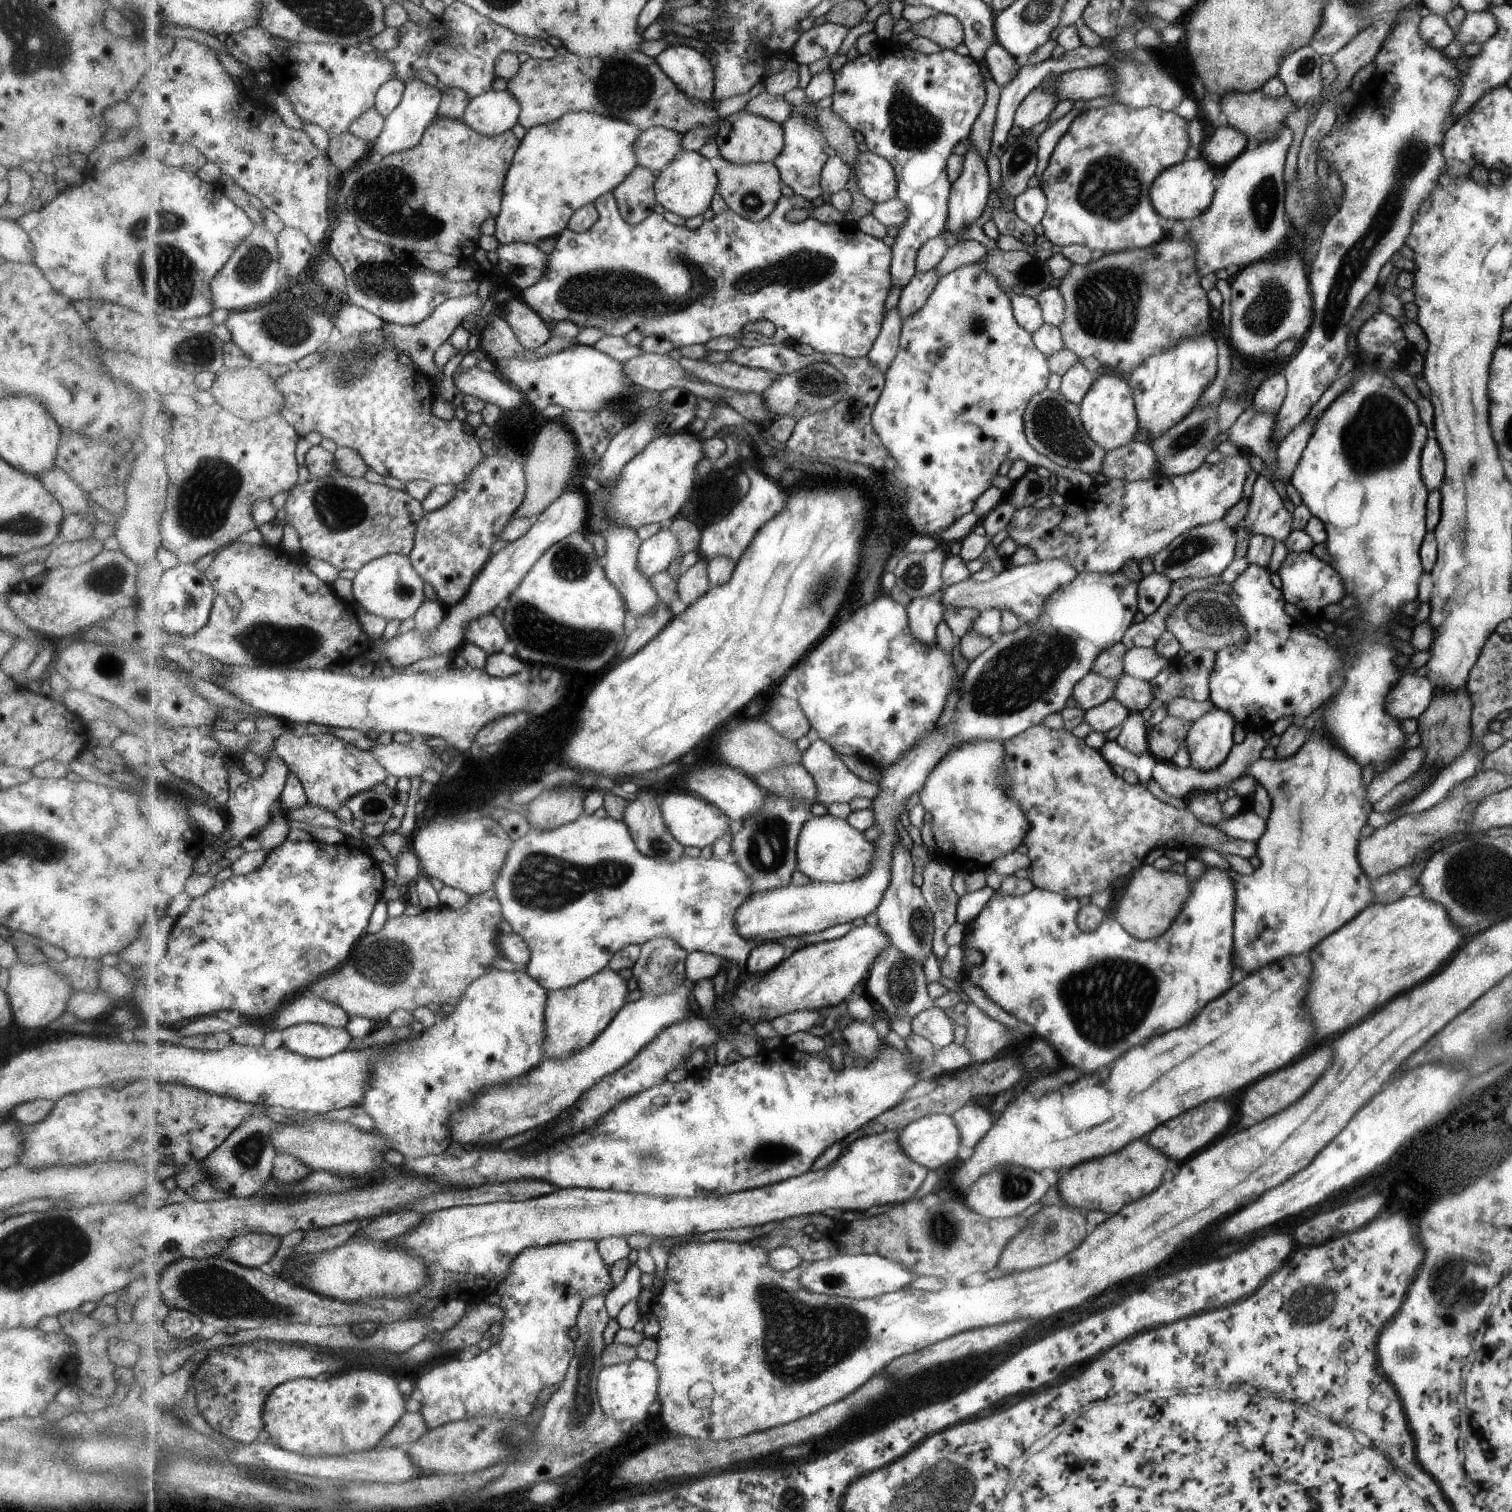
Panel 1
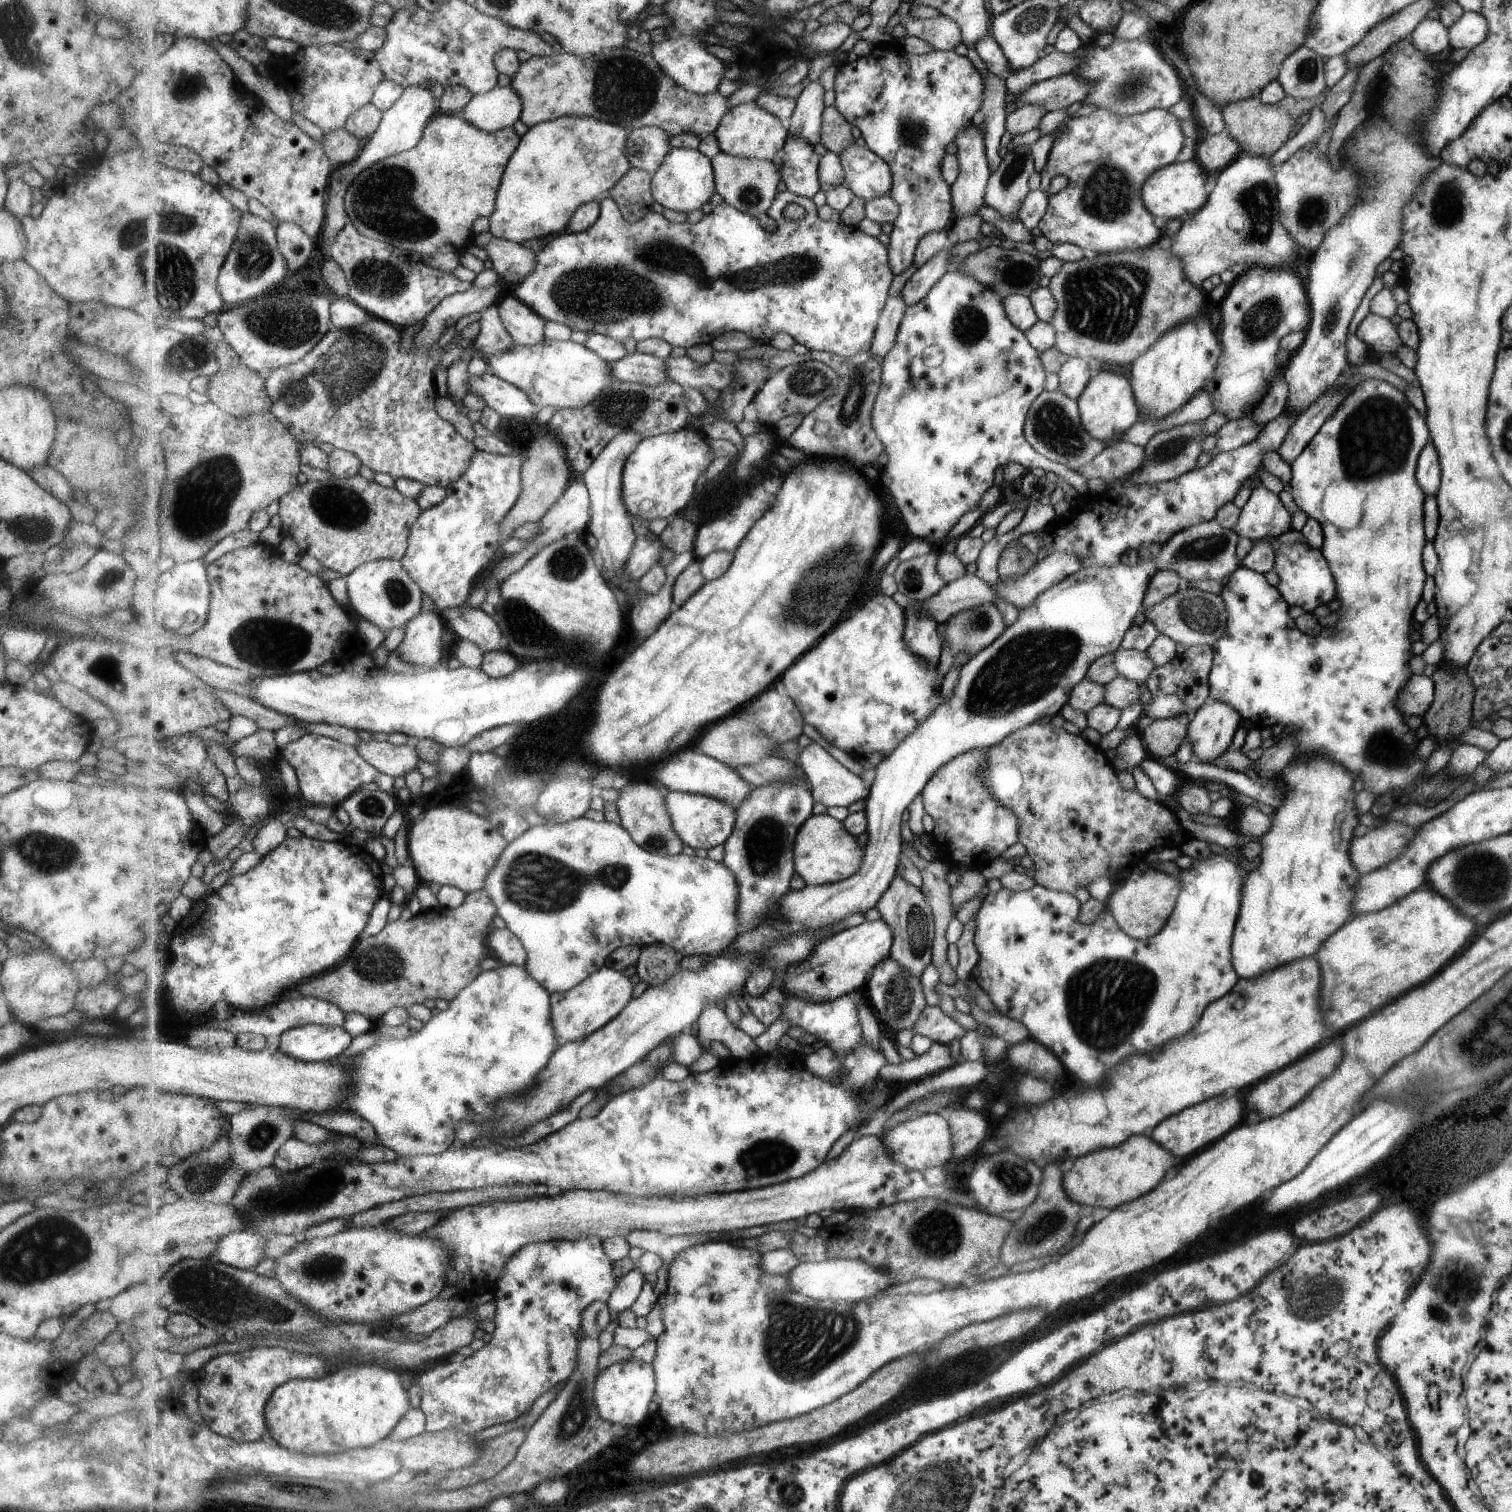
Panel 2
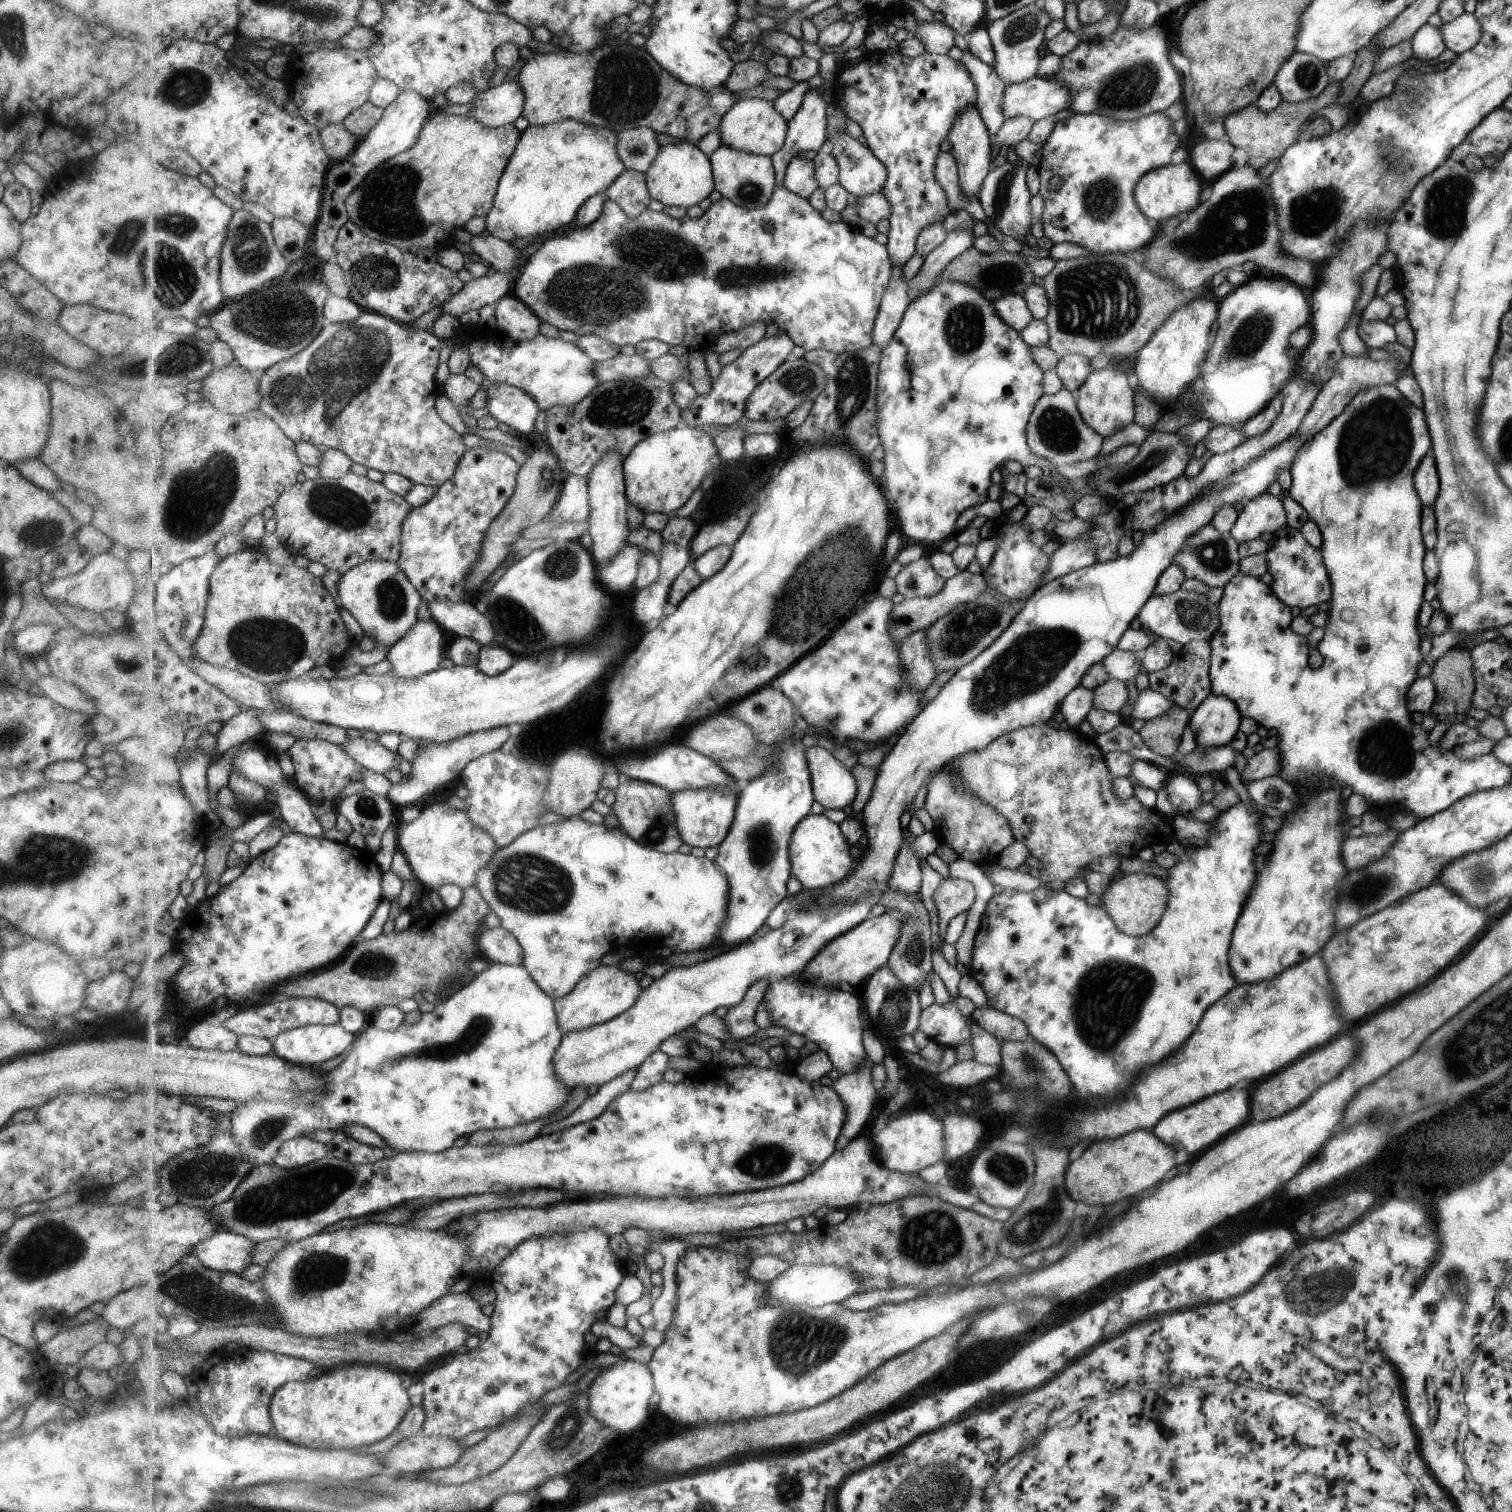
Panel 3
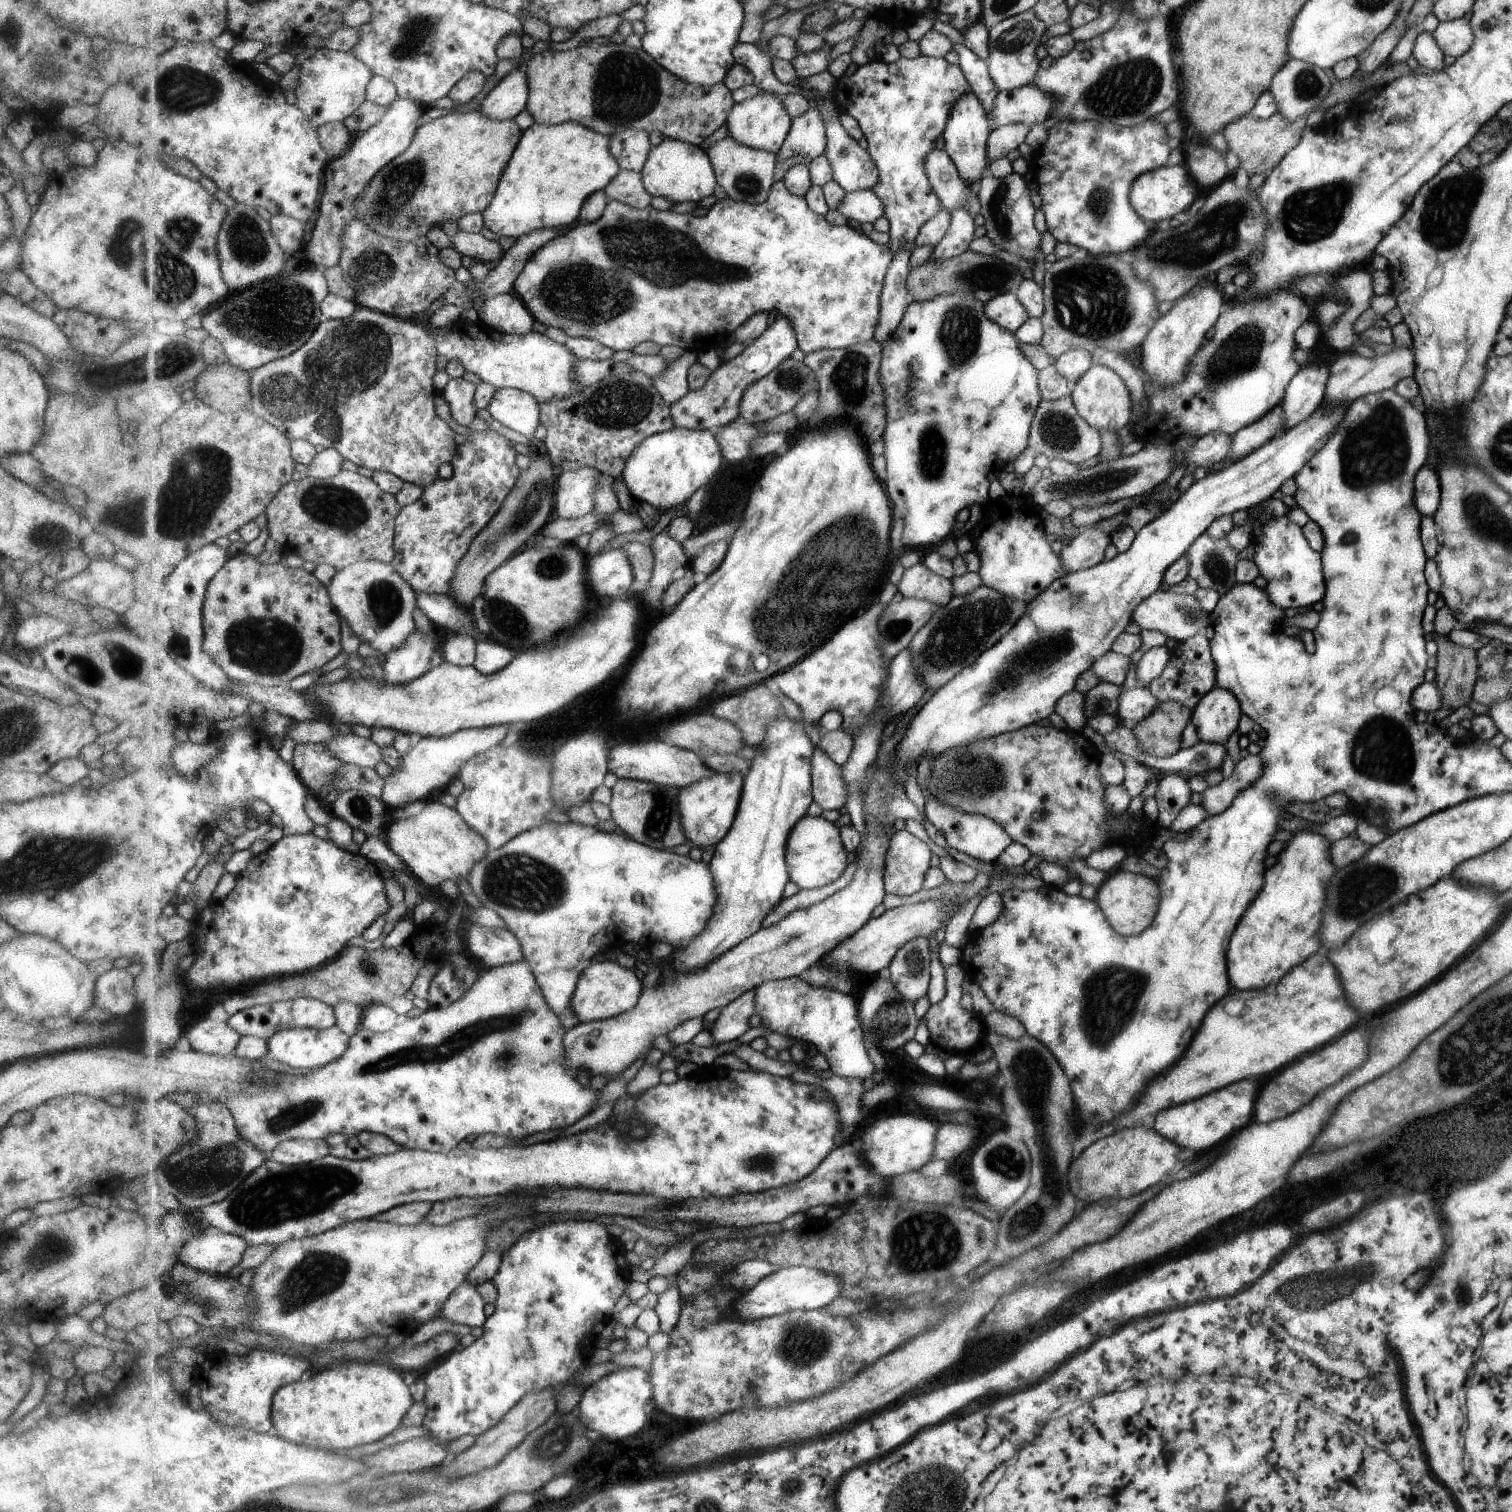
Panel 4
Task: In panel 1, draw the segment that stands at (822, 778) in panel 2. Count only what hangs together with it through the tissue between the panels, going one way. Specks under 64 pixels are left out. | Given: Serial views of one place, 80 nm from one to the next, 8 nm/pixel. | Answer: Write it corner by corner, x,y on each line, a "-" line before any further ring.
816,736
812,737
810,746
804,751
802,765
811,772
816,780
819,794
818,802
825,807
833,802
851,802
853,798
863,797
873,801
880,793
880,784
860,780
845,766
839,753
826,741

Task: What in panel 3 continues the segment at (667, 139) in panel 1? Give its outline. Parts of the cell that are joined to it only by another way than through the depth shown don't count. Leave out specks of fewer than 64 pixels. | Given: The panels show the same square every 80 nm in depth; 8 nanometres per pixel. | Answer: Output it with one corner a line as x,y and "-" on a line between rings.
649,127
624,129
618,134
618,151
626,168
644,175
652,167
663,145
657,142
657,131

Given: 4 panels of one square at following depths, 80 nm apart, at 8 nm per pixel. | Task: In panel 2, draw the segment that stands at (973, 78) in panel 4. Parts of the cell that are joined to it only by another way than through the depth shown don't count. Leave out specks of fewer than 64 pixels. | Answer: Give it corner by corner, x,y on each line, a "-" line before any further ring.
989,72
983,83
983,100
979,112
985,123
983,130
986,137
986,157
990,162
991,170
994,171
1002,159
999,138
1005,130
1006,88
1004,80
994,77

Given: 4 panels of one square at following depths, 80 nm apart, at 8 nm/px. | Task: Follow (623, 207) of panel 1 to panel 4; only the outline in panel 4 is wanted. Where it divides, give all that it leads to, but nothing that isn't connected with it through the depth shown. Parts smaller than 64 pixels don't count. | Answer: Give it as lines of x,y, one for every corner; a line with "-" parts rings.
623,169
605,189
611,201
619,201
634,209
643,210
653,202
645,186
642,172

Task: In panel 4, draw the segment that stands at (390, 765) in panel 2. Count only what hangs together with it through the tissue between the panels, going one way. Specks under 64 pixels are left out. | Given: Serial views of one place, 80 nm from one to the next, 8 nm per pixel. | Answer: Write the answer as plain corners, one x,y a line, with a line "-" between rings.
341,734
326,743
330,751
344,763
355,763
362,767
374,769
379,762
385,760
382,747
370,738
357,734

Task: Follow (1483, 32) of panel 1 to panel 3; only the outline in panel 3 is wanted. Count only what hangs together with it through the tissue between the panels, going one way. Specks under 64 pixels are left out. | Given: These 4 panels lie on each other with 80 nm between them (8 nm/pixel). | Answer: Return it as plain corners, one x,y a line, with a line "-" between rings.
1463,11
1457,18
1442,23
1440,30
1445,48
1455,55
1474,47
1480,39
1480,22
1473,13

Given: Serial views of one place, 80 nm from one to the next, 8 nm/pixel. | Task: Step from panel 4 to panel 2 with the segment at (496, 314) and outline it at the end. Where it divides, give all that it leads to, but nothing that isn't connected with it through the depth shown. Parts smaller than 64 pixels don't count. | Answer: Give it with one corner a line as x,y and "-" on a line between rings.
517,296
499,301
500,315
517,345
532,347
545,339
547,321

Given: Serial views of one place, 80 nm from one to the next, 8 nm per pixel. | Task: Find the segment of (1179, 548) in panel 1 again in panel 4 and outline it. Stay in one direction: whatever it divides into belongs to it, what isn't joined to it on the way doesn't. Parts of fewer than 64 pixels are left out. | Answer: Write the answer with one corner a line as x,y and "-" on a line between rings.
1203,531
1184,555
1190,562
1188,576
1199,588
1211,588
1221,596
1236,582
1234,570
1238,557
1226,537
1214,539

